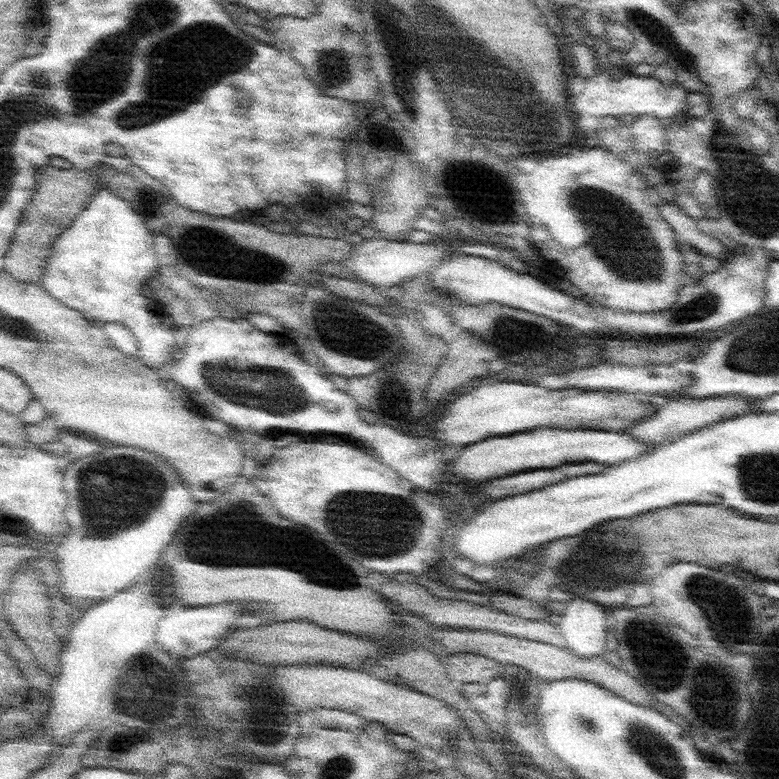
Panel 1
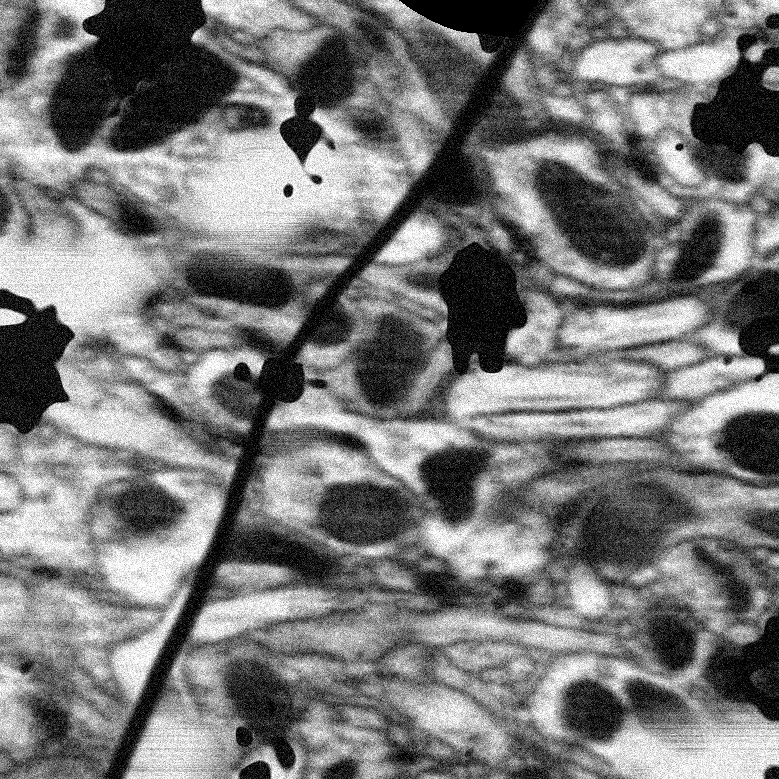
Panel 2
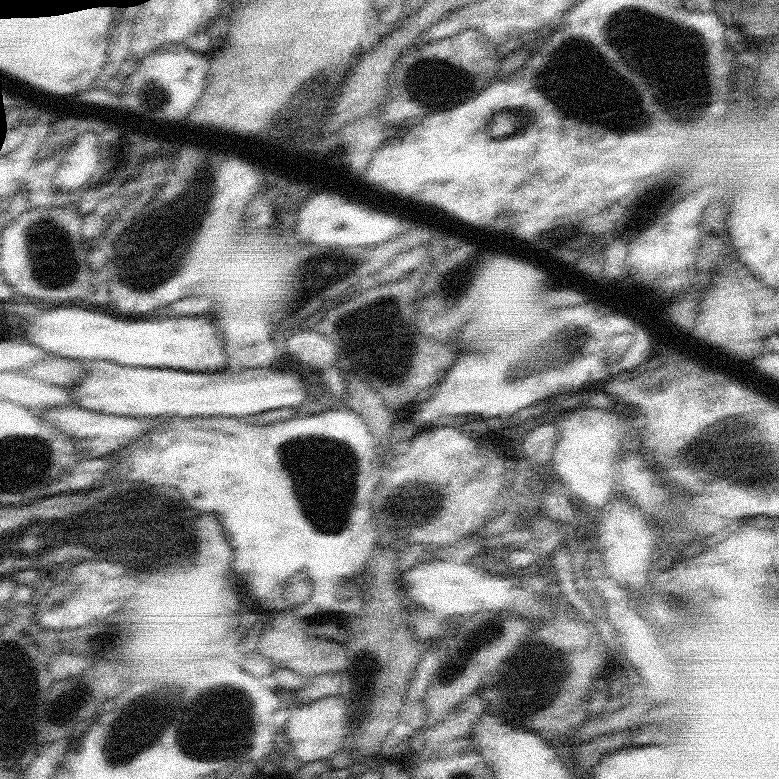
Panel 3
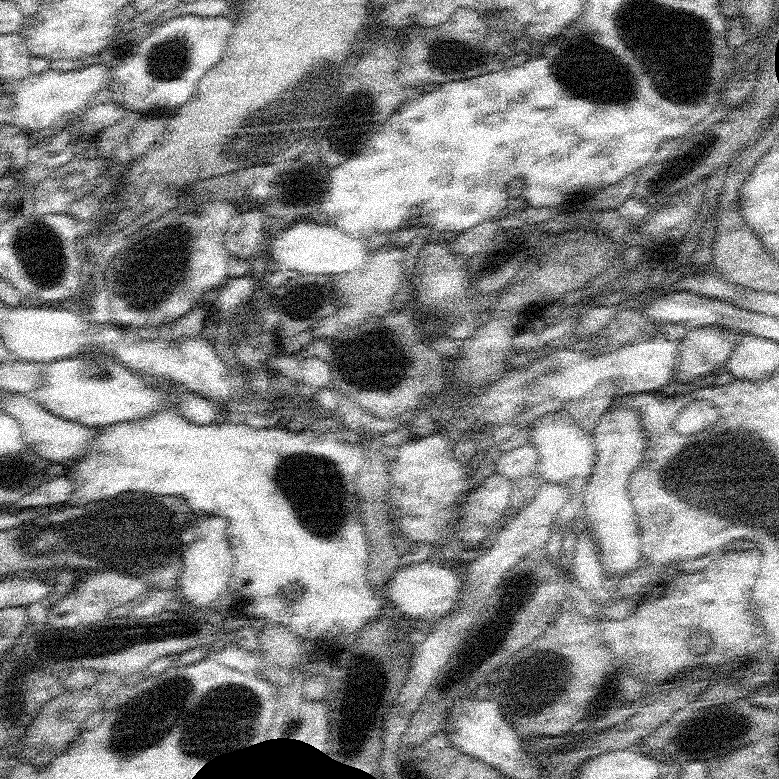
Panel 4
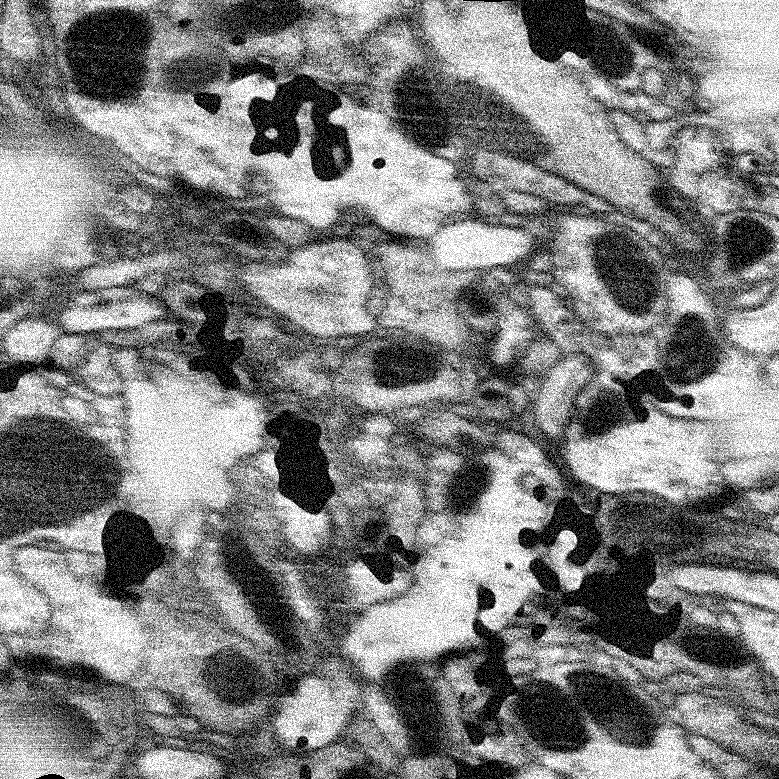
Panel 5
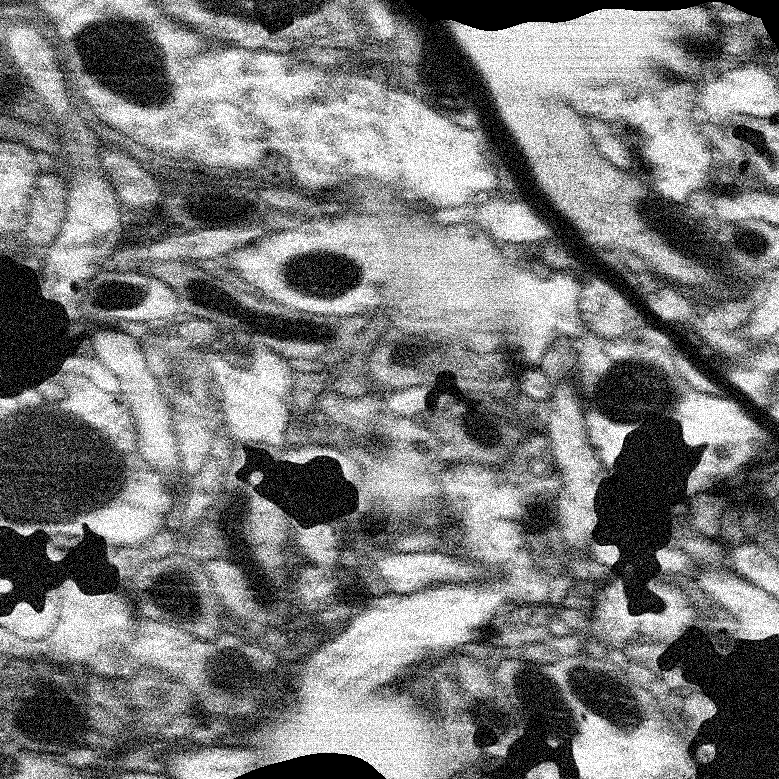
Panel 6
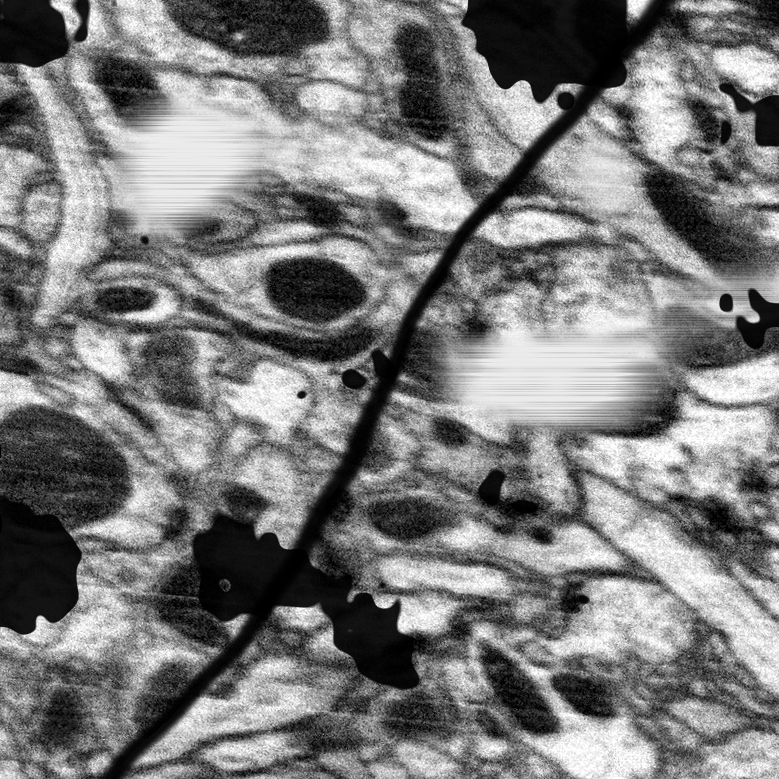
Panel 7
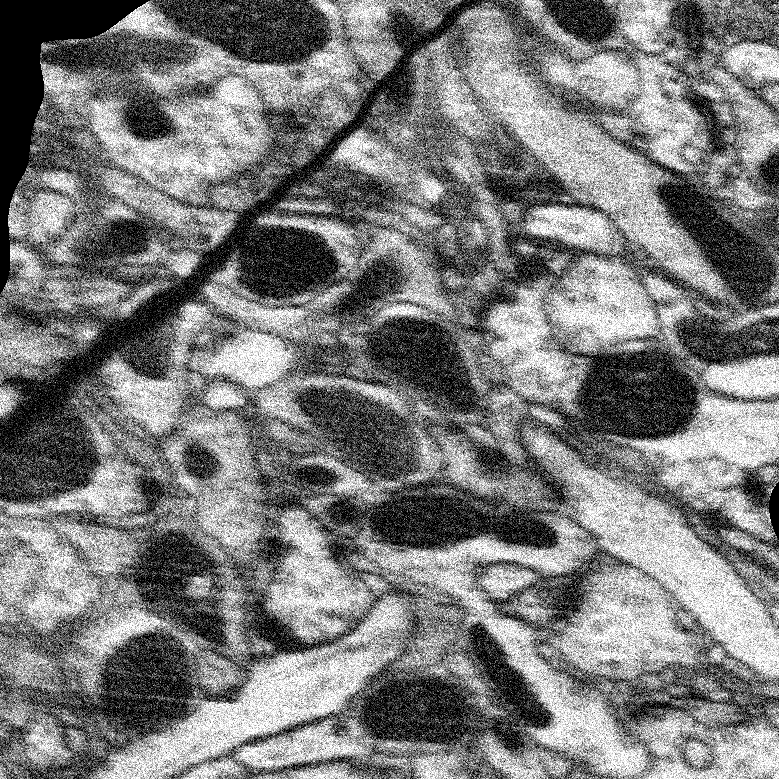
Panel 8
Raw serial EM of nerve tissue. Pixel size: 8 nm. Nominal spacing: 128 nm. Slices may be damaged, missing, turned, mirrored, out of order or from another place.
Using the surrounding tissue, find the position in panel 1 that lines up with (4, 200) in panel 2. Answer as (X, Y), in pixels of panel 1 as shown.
(10, 166)

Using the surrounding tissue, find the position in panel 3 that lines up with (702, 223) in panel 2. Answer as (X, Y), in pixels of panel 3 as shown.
(55, 246)

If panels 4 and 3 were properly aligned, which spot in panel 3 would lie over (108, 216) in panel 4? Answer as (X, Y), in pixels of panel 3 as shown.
(115, 199)

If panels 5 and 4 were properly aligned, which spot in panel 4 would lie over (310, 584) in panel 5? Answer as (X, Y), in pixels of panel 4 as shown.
(468, 584)

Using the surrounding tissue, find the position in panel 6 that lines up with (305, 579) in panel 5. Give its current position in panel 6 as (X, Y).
(310, 575)

